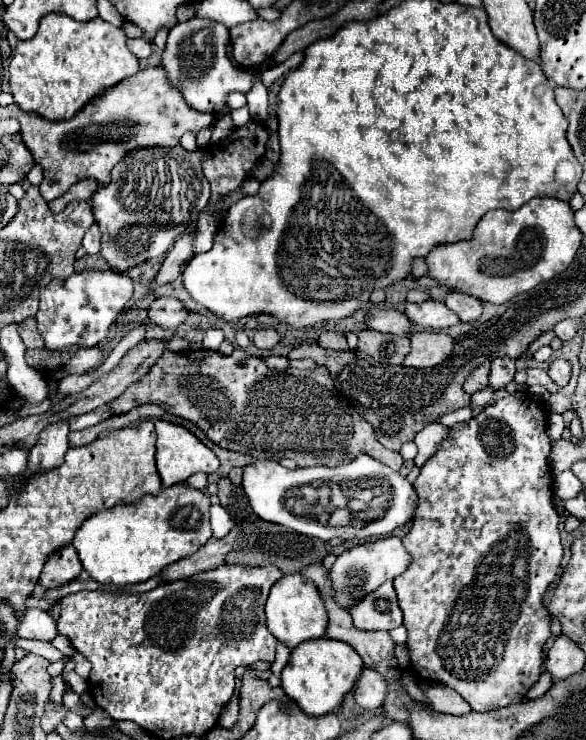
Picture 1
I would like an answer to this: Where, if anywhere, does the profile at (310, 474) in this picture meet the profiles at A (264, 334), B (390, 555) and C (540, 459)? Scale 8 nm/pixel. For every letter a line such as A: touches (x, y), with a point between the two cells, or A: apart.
A: apart
B: touches (377, 538)
C: touches (417, 500)

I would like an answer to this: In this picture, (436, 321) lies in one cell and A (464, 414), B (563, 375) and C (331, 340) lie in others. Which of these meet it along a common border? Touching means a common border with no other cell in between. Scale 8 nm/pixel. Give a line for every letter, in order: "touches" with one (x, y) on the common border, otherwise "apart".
A: apart
B: apart
C: apart

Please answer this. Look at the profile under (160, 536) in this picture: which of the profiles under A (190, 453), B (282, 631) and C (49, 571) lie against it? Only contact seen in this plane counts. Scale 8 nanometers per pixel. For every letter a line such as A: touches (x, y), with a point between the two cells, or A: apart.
A: touches (174, 484)
B: apart
C: touches (77, 555)

